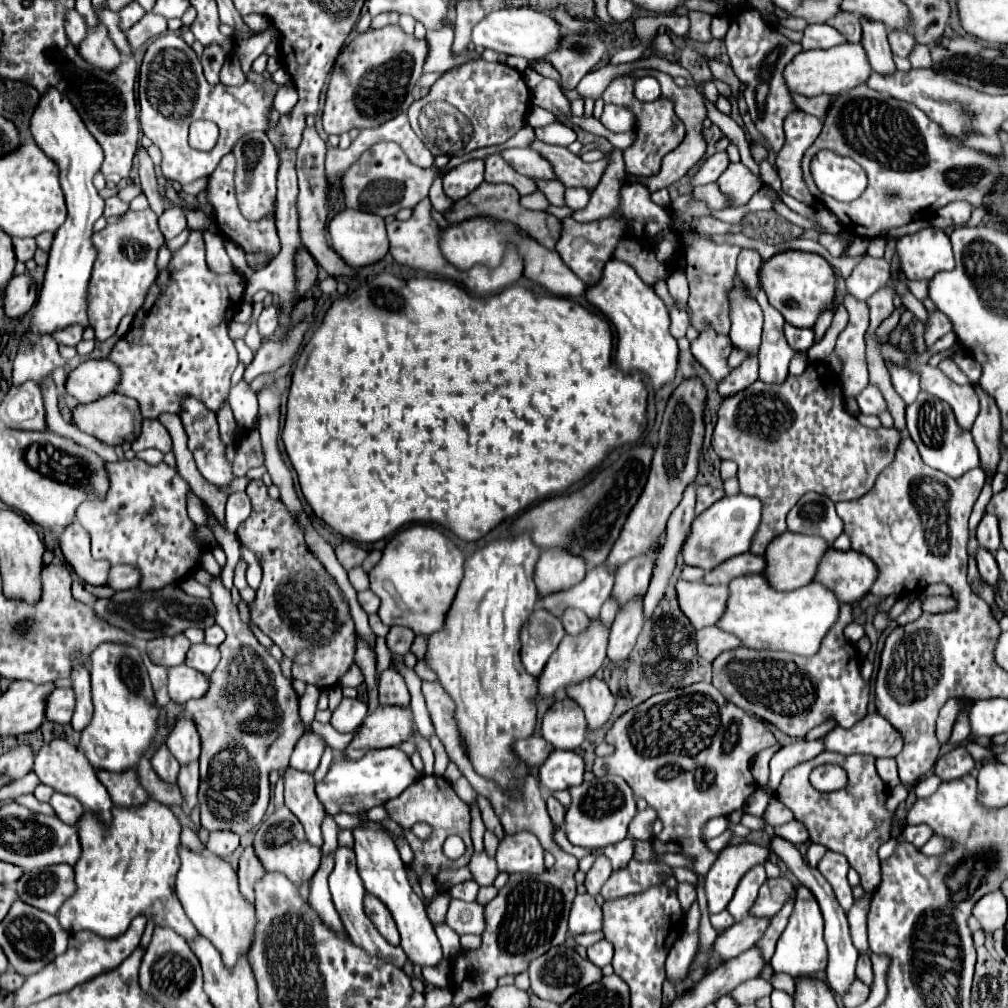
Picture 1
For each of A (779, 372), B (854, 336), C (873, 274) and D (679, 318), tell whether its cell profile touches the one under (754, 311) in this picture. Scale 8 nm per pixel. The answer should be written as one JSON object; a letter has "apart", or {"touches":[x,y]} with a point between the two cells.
{"A":{"touches":[762,326]},"B":"apart","C":"apart","D":"apart"}

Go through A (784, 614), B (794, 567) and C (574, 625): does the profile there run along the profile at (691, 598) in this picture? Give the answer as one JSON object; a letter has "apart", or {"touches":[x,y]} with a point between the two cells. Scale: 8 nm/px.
{"A":{"touches":[726,604]},"B":"apart","C":"apart"}

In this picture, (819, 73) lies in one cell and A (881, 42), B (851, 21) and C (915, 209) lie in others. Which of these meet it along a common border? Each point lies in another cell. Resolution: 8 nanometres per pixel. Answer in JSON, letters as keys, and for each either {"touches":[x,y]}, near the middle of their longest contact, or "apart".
{"A":{"touches":[867,56]},"B":{"touches":[852,42]},"C":{"touches":[851,89]}}

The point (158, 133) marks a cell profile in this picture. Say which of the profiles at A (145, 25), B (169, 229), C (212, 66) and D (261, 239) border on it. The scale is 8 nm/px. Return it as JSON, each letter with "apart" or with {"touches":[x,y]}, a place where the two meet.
{"A":{"touches":[158,36]},"B":"apart","C":{"touches":[204,74]},"D":{"touches":[219,163]}}

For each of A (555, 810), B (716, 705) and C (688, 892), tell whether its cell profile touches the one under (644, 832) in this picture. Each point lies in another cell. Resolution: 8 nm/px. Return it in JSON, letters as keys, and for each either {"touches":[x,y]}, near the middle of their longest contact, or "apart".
{"A":"apart","B":{"touches":[653,810]},"C":"apart"}

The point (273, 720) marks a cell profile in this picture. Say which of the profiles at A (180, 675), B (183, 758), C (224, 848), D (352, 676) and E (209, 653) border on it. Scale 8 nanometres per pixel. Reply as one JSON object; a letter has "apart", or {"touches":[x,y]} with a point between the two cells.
{"A":{"touches":[204,694]},"B":{"touches":[197,734]},"C":{"touches":[225,830]},"D":"apart","E":{"touches":[219,660]}}

